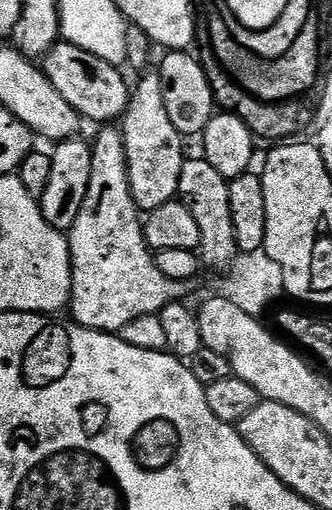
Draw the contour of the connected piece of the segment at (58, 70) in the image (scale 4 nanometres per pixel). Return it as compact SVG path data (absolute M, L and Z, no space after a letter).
M60 42L47 53L41 67L47 73L49 82L57 86L57 94L61 94L61 98L65 98L65 102L69 102L69 106L73 106L84 121L115 122L126 112L132 89L129 84L127 88L126 78L119 73L122 71L116 65L89 54L89 50Z

